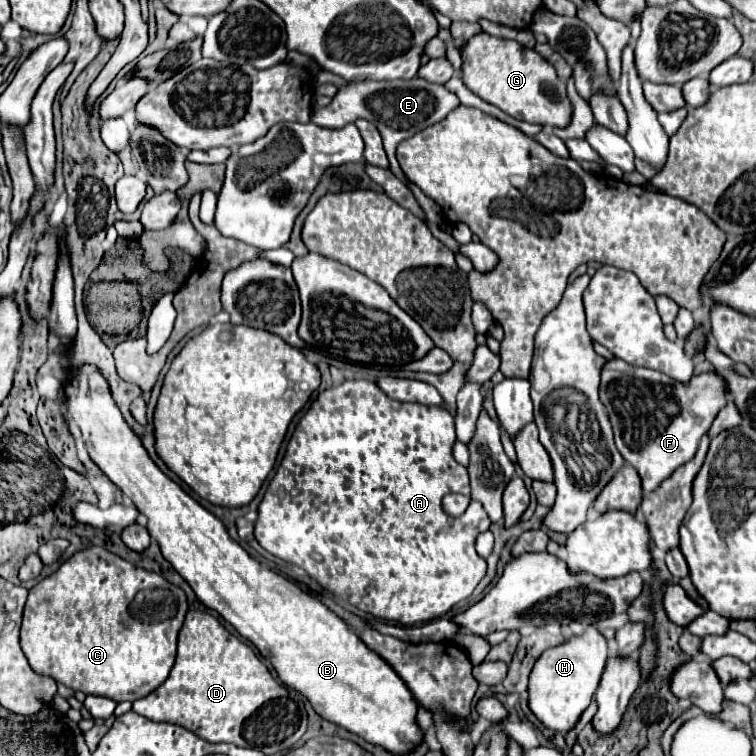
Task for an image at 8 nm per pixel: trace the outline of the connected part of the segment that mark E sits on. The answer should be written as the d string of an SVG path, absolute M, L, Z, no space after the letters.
M420 77L408 79L408 81L368 81L368 83L348 83L338 87L332 103L322 109L314 109L310 121L318 127L328 129L340 129L348 123L354 123L356 119L370 121L382 135L384 149L388 153L390 171L394 173L406 186L408 181L397 161L396 145L418 131L426 129L428 125L434 125L442 121L450 111L454 111L460 105L460 99L448 91L444 85L428 83Z

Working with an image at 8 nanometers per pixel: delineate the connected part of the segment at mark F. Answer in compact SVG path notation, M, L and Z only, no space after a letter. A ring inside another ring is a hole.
M616 357L602 367L600 401L614 429L614 443L624 461L638 471L644 493L654 491L694 457L700 437L726 405L724 379L718 375L698 375L692 377L692 383L682 385L660 371L634 367Z

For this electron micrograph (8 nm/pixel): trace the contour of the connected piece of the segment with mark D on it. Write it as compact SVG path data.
M188 611L184 625L178 633L178 655L168 679L150 695L134 701L132 709L152 721L182 725L210 743L234 743L240 747L256 747L258 751L264 751L264 755L274 755L292 749L300 741L304 731L240 731L240 727L244 727L244 719L252 719L252 711L256 711L256 707L264 707L264 703L272 703L272 699L288 699L288 687L270 675L266 665L254 653L254 649L240 641L236 635L232 635L228 629L224 629L220 621L210 613Z

